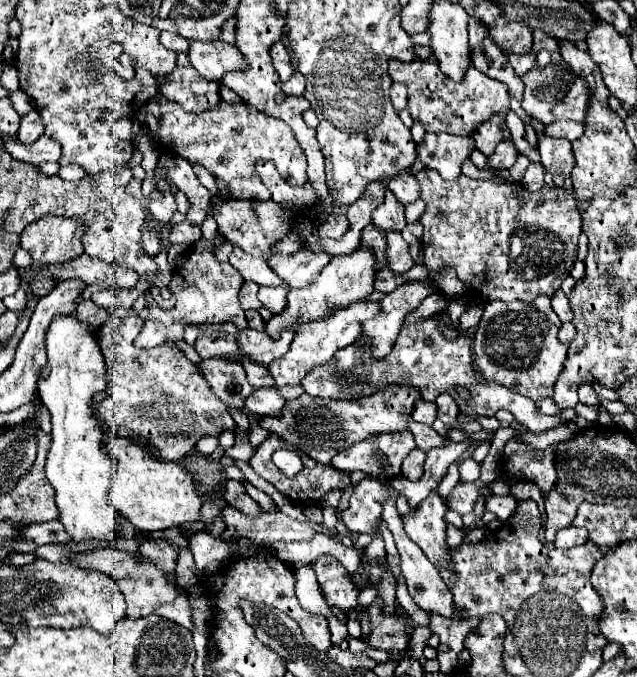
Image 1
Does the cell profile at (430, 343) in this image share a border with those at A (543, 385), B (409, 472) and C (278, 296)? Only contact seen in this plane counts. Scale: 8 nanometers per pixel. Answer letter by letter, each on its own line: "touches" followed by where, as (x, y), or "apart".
A: touches (494, 380)
B: apart
C: apart

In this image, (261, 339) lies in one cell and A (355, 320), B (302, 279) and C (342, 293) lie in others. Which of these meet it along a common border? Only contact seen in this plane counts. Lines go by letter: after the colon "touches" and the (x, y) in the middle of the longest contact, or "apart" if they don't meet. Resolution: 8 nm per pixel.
A: touches (284, 353)
B: apart
C: touches (280, 335)

